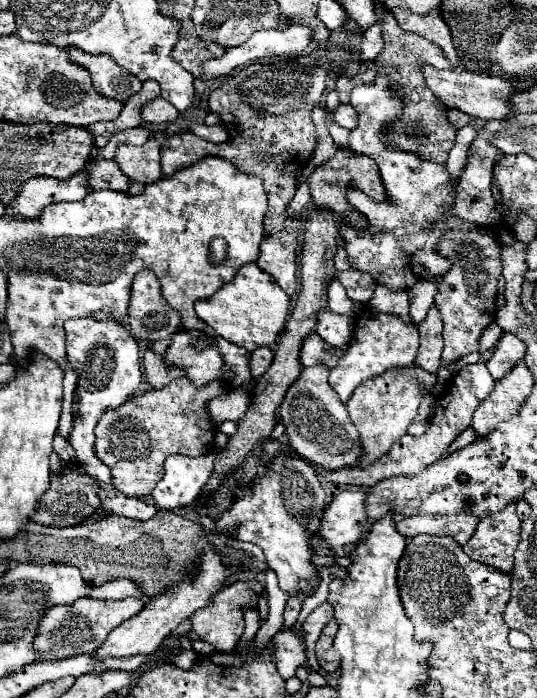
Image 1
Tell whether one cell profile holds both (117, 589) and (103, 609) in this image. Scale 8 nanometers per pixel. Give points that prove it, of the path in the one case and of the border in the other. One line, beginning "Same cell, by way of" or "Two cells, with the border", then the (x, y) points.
Two cells, with the border (88, 596), (93, 599), (113, 601), (123, 600), (124, 598), (131, 597), (141, 599), (144, 598)

